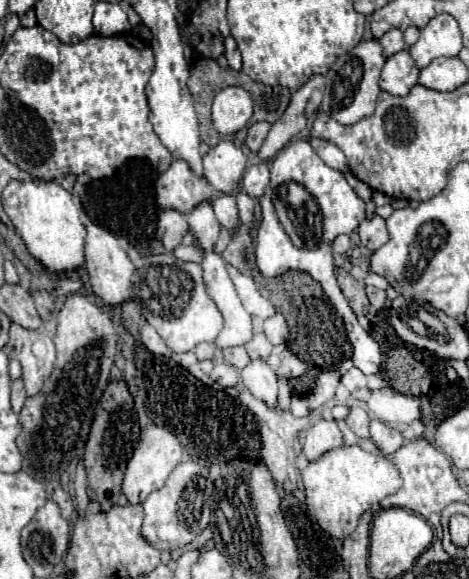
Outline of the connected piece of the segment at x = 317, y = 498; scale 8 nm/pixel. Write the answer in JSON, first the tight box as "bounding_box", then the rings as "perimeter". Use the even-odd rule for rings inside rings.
{"bounding_box":[302,446,400,540],"perimeter":[[[340,446],[340,448],[334,448],[334,450],[330,450],[330,452],[326,452],[326,454],[324,454],[324,456],[320,456],[320,458],[316,460],[316,462],[310,462],[310,464],[308,464],[308,466],[306,466],[304,470],[302,470],[302,480],[304,480],[304,488],[306,488],[306,506],[307,506],[307,512],[309,516],[316,518],[316,520],[318,520],[318,524],[322,526],[322,530],[324,530],[324,532],[326,532],[328,536],[332,536],[332,538],[340,538],[340,540],[342,540],[342,538],[346,538],[346,536],[350,536],[350,534],[352,534],[352,532],[356,530],[356,524],[358,524],[358,520],[360,520],[360,518],[364,516],[364,512],[368,512],[368,510],[370,510],[372,506],[376,506],[376,504],[380,504],[380,508],[378,508],[378,510],[374,512],[374,515],[383,509],[388,509],[391,507],[400,507],[400,506],[388,506],[388,498],[390,498],[390,496],[394,496],[394,494],[396,494],[396,490],[400,488],[400,472],[396,472],[396,466],[394,466],[394,464],[392,464],[392,462],[390,462],[390,460],[388,460],[386,456],[382,456],[382,454],[370,454],[370,452],[366,452],[366,450],[362,450],[360,446]]]}

